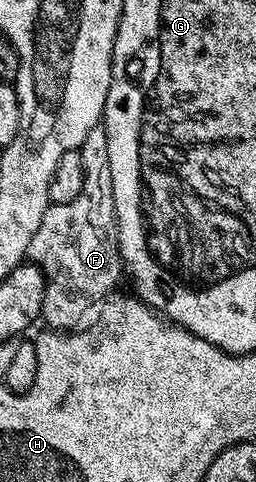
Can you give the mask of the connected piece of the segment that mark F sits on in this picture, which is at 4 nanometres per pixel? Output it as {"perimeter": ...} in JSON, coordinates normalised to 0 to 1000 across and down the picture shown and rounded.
{"perimeter":[[[395,261],[344,270],[344,286],[328,286],[305,317],[313,336],[328,336],[328,394],[313,394],[313,402],[281,411],[281,419],[199,423],[172,436],[172,452],[156,452],[156,469],[125,494],[109,533],[113,546],[137,548],[180,573],[160,662],[180,664],[184,683],[254,691],[301,683],[324,670],[316,664],[352,645],[363,649],[398,624],[449,604],[445,587],[484,573],[484,550],[461,508],[453,427],[438,411],[438,344],[422,336],[414,272]]]}

